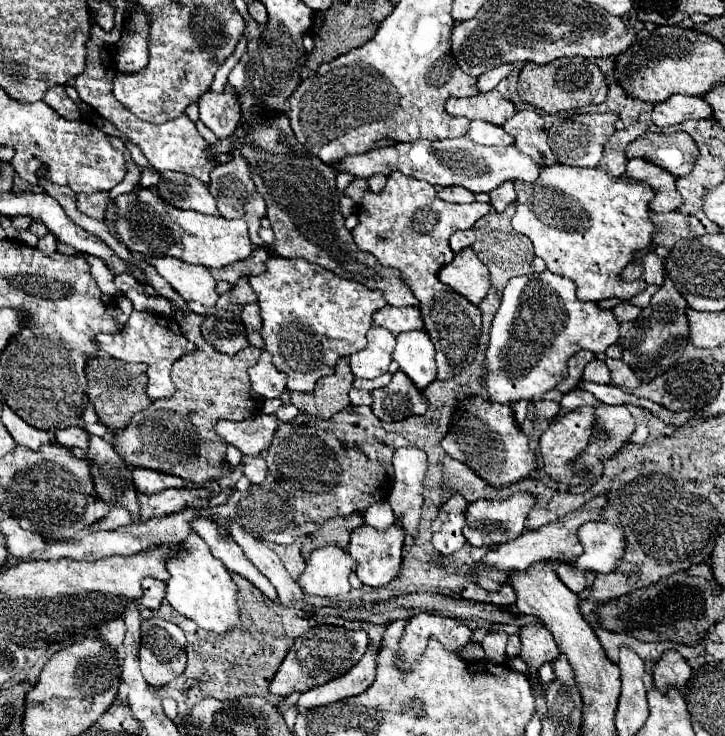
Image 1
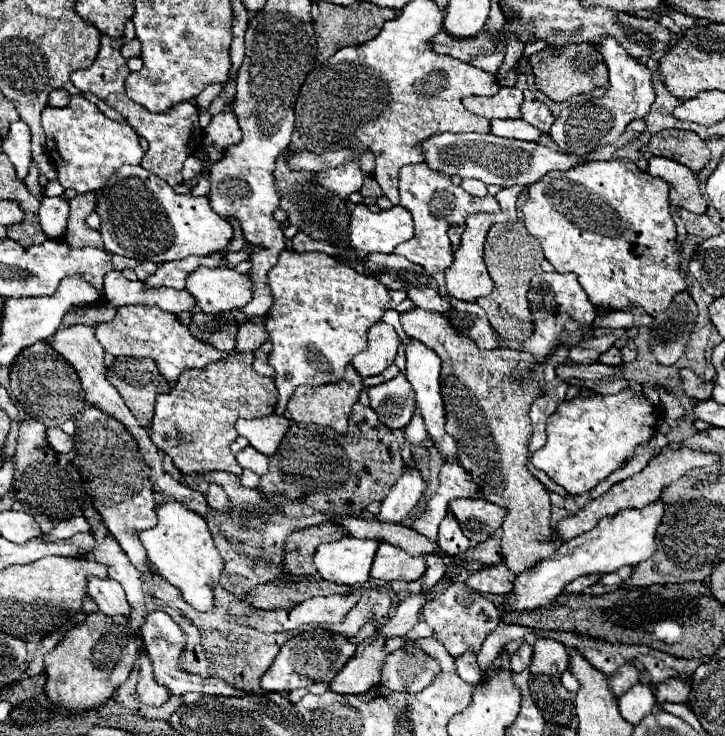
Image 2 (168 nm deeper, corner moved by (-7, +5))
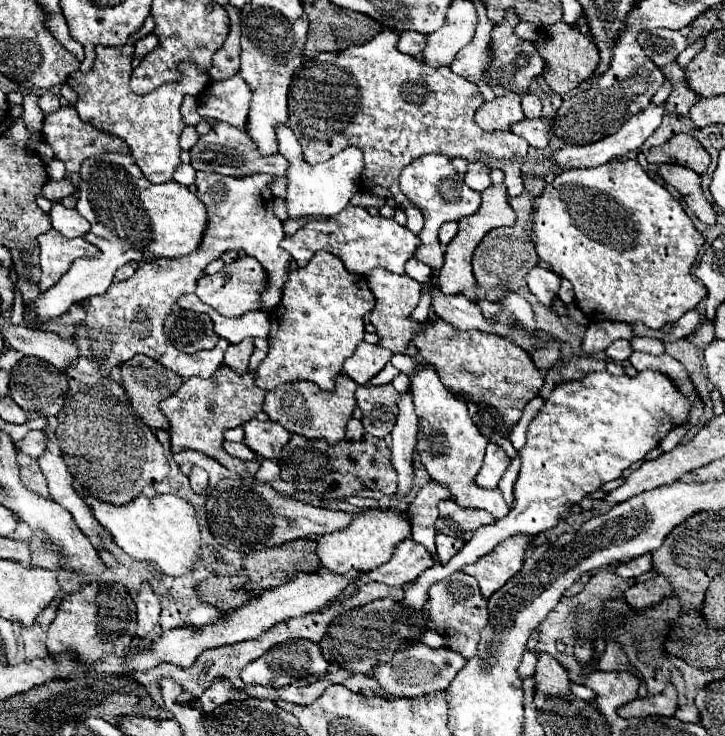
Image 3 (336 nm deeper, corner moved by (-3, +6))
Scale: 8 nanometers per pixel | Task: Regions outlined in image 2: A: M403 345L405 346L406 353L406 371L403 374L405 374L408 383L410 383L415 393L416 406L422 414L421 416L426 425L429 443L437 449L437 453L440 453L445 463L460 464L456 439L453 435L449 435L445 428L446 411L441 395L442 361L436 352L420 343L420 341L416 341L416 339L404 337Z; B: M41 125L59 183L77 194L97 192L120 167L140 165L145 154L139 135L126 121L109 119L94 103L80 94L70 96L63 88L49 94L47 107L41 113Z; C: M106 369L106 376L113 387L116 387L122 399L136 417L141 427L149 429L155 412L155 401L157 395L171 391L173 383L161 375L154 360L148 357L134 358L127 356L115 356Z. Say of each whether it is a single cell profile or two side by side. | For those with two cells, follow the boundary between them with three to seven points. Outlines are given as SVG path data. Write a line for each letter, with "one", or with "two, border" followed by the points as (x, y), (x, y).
A: one
B: two, border (71, 96), (64, 106), (47, 106)
C: one

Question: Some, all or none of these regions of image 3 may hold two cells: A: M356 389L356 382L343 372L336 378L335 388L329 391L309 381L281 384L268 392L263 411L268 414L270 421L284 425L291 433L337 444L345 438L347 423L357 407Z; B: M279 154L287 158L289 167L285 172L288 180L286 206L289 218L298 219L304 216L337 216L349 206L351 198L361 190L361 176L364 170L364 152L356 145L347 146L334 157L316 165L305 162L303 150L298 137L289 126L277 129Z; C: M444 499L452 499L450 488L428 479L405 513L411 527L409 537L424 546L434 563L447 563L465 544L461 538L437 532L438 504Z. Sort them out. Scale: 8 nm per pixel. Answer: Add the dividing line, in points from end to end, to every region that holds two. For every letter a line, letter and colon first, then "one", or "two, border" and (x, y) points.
A: one
B: one
C: two, border (437, 532), (434, 536), (434, 544), (439, 562)

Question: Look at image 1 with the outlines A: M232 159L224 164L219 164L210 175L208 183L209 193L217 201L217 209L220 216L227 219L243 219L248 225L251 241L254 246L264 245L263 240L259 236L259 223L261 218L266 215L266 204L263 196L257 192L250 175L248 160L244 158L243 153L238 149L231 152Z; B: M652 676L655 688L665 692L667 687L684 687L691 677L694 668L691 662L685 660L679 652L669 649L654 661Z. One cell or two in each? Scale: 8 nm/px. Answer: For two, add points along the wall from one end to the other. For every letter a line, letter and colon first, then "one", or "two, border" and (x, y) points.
A: one
B: one

